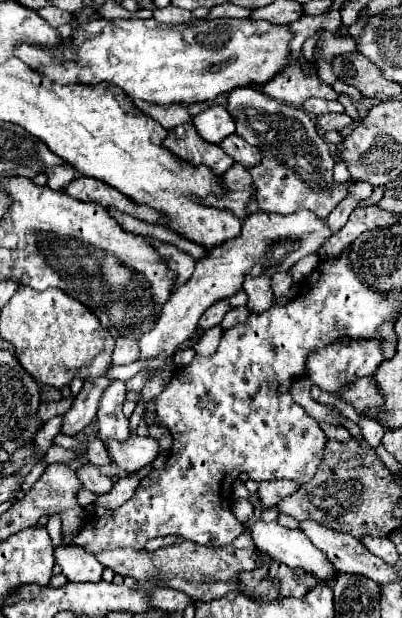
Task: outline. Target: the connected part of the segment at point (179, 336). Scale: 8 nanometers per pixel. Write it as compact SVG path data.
M257 210L243 220L241 236L227 240L225 244L207 252L205 258L197 260L195 272L187 284L179 286L169 302L163 306L163 312L155 328L143 338L139 338L141 360L155 358L159 354L173 354L175 348L197 330L197 322L203 312L219 300L227 300L237 294L243 286L243 278L249 276L273 276L277 272L289 270L307 254L319 254L325 242L331 238L331 228L325 220L317 218L311 210L297 210L293 214L275 214Z

